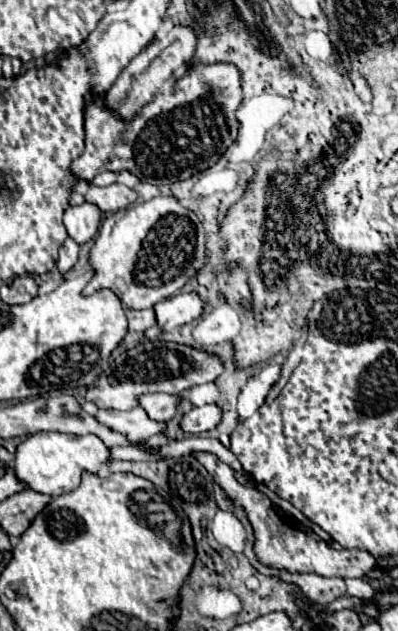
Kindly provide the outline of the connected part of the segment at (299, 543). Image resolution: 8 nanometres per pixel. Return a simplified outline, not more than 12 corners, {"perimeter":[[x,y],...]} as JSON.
{"perimeter":[[211,453],[199,463],[243,507],[271,569],[365,577],[375,559],[331,549],[311,527],[241,485]]}

